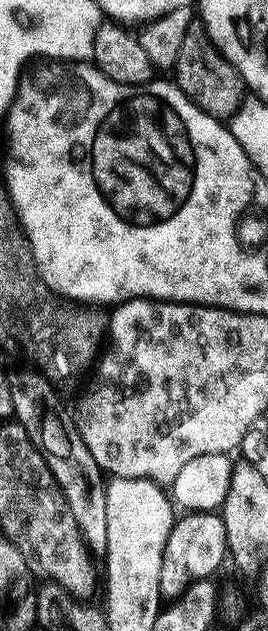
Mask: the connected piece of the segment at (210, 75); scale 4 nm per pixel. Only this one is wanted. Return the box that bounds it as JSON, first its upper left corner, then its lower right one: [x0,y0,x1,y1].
[176,22,248,122]

